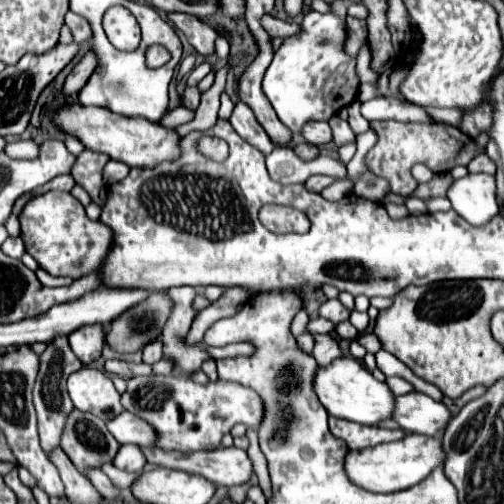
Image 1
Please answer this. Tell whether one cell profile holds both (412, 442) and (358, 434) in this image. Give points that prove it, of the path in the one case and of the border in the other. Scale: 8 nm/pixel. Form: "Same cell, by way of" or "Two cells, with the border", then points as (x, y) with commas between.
Two cells, with the border (350, 450), (362, 451), (363, 449), (368, 449), (369, 447), (376, 447), (381, 443), (399, 441), (399, 439), (402, 439), (404, 437), (405, 433)

